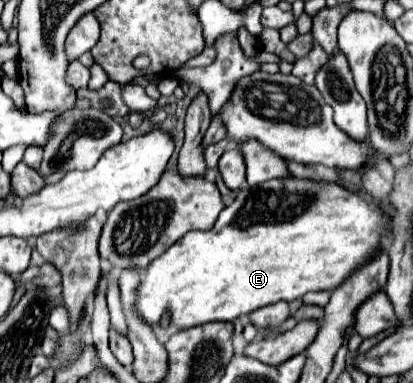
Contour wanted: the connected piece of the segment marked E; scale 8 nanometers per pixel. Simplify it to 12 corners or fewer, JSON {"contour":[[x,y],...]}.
{"contour":[[244,188],[150,262],[134,310],[186,330],[334,290],[388,208]]}

